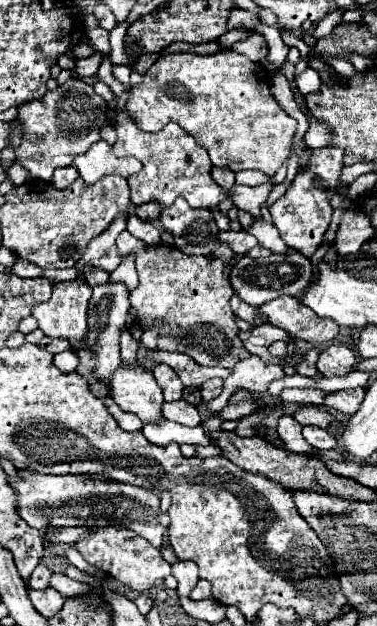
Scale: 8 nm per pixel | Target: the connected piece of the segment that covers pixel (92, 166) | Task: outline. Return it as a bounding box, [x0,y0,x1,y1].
[73,140,143,184]

